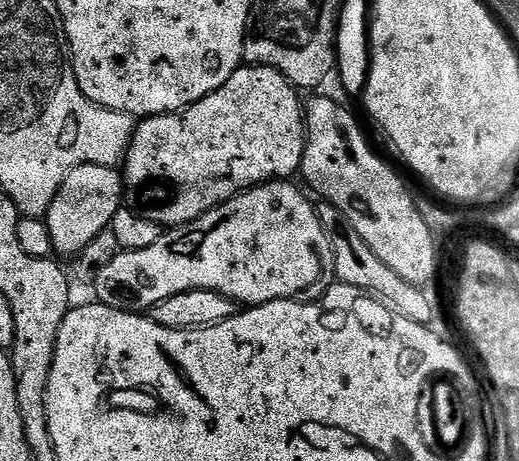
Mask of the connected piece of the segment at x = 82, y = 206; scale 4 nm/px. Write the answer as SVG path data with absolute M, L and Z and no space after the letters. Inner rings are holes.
M99 164L76 166L64 178L44 217L54 252L62 257L84 251L101 232L105 233L109 229L116 210L123 204L122 177L114 168L105 168Z

